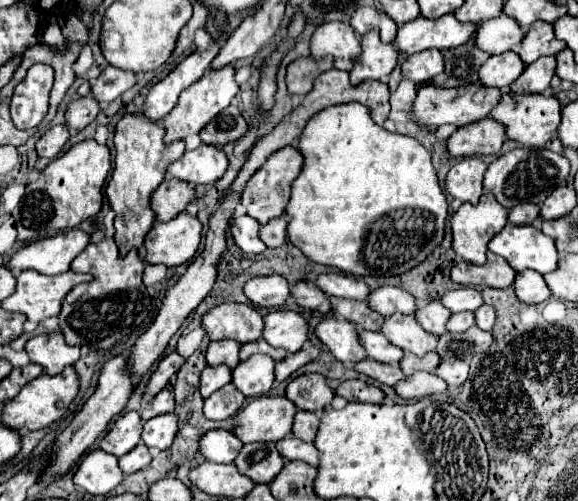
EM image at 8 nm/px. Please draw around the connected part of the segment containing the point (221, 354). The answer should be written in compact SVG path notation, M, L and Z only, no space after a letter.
M219 340L211 342L207 348L207 364L209 366L229 366L235 368L239 364L239 350L241 346L235 340Z

